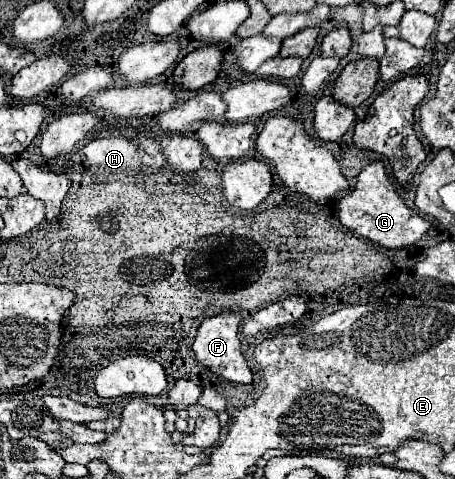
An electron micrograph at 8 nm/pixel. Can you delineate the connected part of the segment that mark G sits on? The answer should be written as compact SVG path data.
M379 161L369 163L357 177L357 187L341 197L339 201L339 221L345 229L355 235L361 235L387 249L403 249L415 245L421 235L429 229L429 221L411 211L403 199L395 193L395 187L389 183L385 169Z

